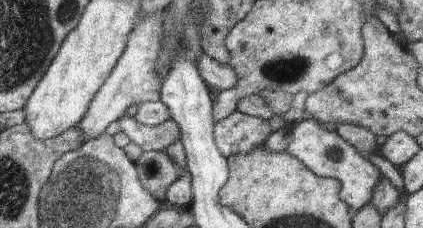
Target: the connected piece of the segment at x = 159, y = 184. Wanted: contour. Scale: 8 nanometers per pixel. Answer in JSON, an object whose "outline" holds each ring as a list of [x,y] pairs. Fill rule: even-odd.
{"outline":[[[143,151],[137,168],[141,183],[158,200],[165,200],[167,188],[180,176],[179,168],[165,151]]]}

